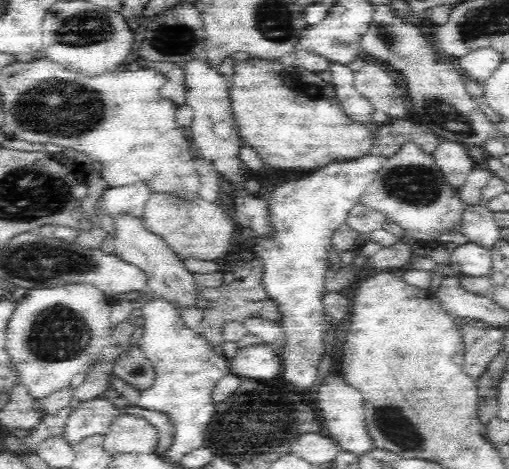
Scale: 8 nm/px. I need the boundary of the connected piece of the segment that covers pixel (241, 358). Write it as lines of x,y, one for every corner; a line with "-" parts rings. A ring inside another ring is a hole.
263,343
239,348
227,365
230,374
242,379
268,380
280,377
282,360
276,349

